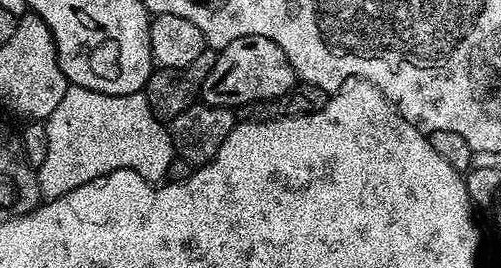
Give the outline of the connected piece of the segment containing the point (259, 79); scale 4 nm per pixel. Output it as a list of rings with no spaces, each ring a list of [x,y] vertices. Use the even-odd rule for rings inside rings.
[[[246,36],[229,42],[216,55],[213,70],[203,83],[202,103],[212,104],[218,108],[239,110],[242,104],[255,104],[258,100],[275,100],[287,91],[294,89],[297,77],[289,58],[285,58],[285,50],[277,46],[269,38]]]

